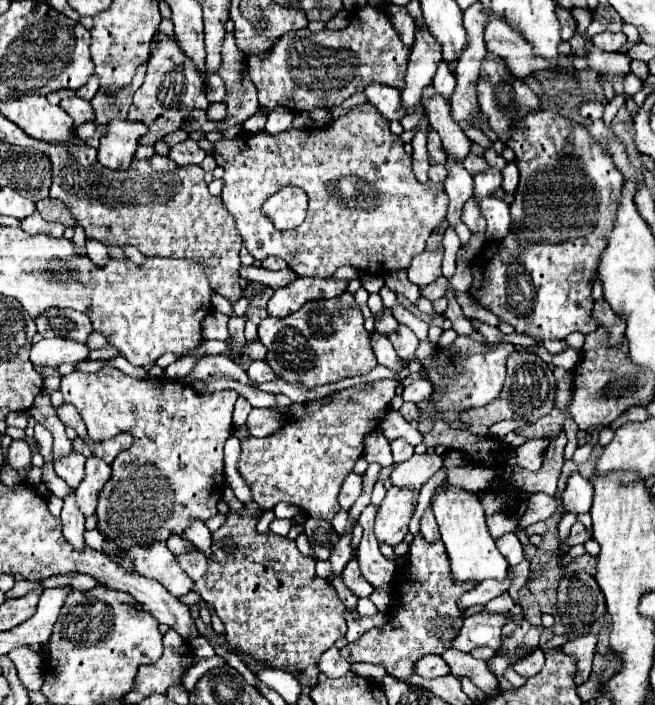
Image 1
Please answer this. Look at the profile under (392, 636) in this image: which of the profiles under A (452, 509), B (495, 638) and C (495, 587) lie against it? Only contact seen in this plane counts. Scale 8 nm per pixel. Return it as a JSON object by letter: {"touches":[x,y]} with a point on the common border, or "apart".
{"A":{"touches":[450,566]},"B":{"touches":[457,634]},"C":{"touches":[462,595]}}

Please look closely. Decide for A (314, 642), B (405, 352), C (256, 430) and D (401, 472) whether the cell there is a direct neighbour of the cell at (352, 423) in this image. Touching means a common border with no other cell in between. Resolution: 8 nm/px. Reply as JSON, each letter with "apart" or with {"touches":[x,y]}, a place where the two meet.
{"A":{"touches":[257,505]},"B":"apart","C":{"touches":[270,433]},"D":"apart"}

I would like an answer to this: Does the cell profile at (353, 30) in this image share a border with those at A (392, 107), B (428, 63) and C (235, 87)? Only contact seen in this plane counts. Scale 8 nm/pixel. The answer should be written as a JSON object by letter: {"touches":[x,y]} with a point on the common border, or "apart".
{"A":{"touches":[384,84]},"B":{"touches":[406,69]},"C":{"touches":[252,82]}}

